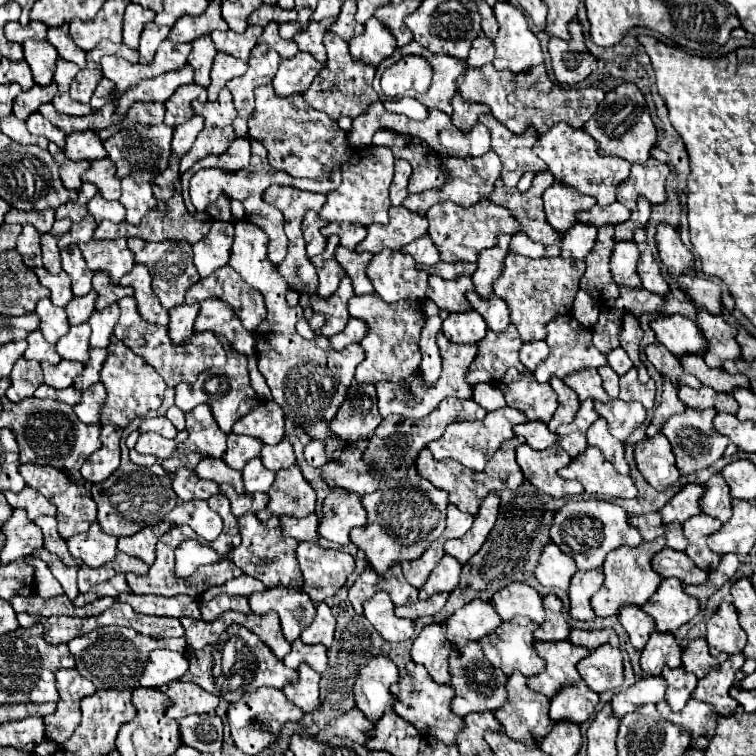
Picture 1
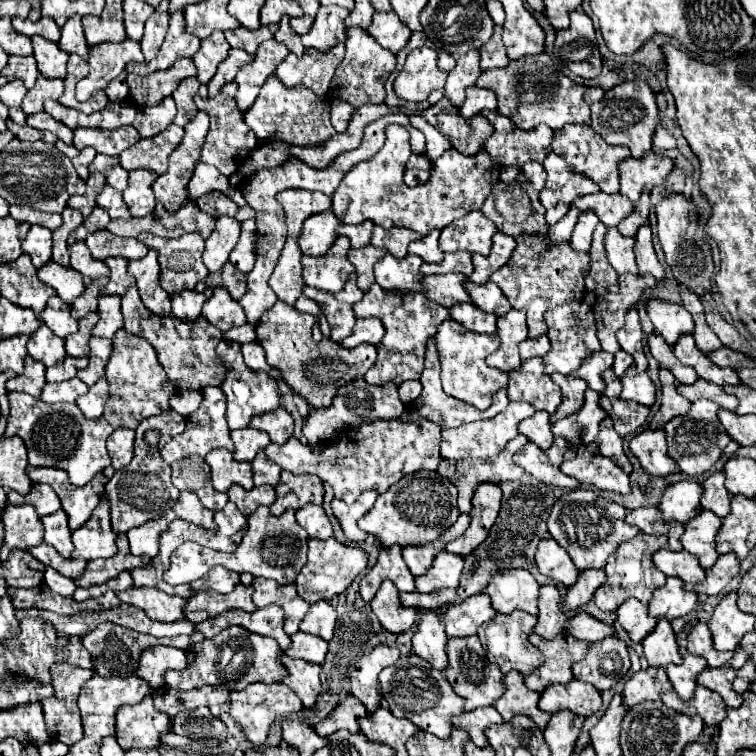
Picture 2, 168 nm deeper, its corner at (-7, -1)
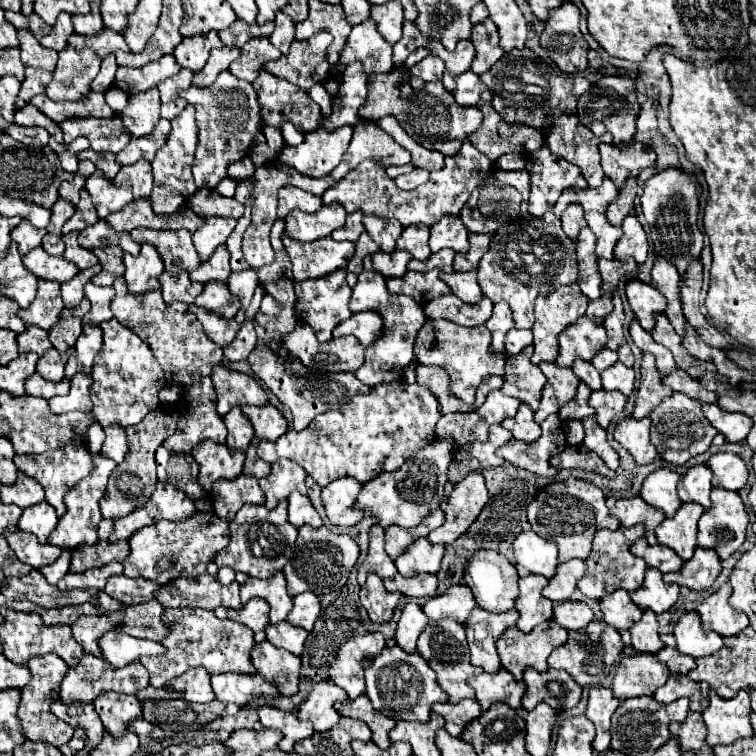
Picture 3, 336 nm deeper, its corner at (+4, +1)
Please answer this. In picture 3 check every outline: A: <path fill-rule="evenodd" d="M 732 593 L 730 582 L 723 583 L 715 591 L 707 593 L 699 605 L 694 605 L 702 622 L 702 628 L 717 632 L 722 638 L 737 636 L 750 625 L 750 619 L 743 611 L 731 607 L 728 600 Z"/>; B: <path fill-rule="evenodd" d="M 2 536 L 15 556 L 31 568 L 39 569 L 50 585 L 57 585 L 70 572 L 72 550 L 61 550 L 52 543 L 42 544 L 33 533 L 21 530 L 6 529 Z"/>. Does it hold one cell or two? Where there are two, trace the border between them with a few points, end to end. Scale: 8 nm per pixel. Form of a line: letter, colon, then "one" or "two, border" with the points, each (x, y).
A: one
B: two, border (61, 550), (55, 560), (38, 568)

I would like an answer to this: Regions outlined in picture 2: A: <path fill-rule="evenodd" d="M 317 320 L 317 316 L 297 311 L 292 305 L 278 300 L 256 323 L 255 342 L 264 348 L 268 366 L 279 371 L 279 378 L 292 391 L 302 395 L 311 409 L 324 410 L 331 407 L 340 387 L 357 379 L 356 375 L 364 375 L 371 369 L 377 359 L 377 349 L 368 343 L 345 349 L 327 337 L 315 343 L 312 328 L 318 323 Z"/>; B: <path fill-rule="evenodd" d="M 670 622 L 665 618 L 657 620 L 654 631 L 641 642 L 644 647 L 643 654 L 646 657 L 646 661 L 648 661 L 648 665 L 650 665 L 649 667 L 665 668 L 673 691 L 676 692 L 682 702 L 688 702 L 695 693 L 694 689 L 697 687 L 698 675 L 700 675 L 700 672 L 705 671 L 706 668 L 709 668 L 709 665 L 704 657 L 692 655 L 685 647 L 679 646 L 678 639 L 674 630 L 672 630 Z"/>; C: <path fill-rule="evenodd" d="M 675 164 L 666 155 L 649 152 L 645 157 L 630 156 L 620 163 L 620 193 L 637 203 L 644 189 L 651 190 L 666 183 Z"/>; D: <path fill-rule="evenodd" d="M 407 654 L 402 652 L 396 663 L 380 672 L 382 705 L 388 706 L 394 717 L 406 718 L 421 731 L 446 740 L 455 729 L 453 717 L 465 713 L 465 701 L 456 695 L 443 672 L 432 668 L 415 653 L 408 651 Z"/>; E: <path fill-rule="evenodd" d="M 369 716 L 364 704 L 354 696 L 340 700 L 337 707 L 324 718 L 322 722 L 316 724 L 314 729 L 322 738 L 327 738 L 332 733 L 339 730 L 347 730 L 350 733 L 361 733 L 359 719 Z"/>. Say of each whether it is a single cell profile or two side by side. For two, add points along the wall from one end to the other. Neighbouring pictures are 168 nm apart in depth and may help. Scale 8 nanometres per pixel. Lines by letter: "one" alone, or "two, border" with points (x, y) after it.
A: one
B: two, border (681, 647), (682, 661), (676, 664), (670, 663), (664, 667)
C: one
D: one
E: one

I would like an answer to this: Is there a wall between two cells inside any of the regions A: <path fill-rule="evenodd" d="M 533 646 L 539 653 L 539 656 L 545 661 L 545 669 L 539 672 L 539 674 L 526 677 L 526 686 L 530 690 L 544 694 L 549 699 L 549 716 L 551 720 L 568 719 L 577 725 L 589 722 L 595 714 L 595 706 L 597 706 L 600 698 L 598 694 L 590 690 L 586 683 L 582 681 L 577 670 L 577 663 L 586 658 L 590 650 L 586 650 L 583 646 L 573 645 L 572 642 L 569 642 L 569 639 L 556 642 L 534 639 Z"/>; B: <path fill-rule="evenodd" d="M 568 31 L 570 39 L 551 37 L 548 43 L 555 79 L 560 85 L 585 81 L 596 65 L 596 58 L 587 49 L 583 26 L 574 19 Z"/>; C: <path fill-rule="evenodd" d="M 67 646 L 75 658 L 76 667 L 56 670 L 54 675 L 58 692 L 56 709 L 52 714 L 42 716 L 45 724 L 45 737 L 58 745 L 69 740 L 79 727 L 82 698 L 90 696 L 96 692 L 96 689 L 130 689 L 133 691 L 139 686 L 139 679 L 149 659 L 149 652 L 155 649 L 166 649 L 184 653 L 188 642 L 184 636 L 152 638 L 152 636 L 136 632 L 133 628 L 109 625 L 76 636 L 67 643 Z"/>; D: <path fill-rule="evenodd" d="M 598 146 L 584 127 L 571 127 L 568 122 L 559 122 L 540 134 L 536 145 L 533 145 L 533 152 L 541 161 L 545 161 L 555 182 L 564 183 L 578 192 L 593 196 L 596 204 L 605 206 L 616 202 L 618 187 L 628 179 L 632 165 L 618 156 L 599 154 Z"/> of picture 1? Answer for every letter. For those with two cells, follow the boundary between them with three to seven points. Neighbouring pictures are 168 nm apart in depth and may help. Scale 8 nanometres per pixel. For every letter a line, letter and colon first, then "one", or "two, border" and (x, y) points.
A: two, border (581, 681), (565, 683), (549, 699)
B: one
C: two, border (76, 667), (92, 683), (95, 689)
D: one

